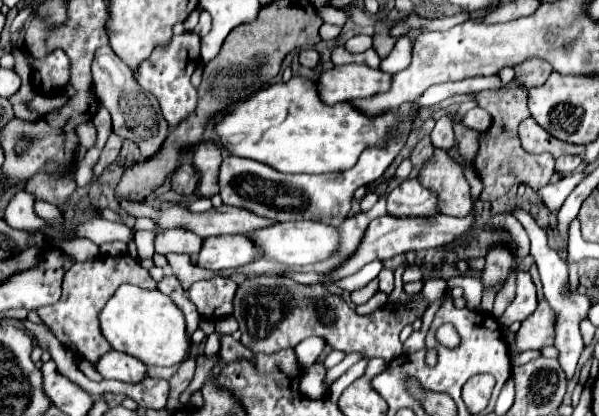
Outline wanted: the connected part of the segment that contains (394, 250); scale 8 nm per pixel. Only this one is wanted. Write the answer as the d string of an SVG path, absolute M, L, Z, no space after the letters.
M473 213L469 217L463 217L463 219L455 219L455 217L447 217L447 215L439 215L435 217L435 221L415 221L415 219L397 219L397 217L377 217L369 223L369 227L365 229L365 235L359 243L359 247L355 249L355 253L345 259L343 263L339 263L331 273L327 273L327 281L323 285L331 285L347 275L353 275L357 273L363 265L379 259L379 261L385 261L389 257L395 257L395 255L401 255L401 253L407 253L407 251L421 251L421 249L431 249L431 247L441 247L449 241L455 241L455 239L463 239L467 229L471 229L473 225Z

